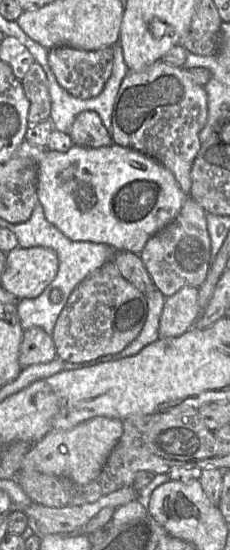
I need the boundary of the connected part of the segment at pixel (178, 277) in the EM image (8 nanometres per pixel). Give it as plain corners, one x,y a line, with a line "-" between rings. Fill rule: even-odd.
191,197
182,204
177,216
163,229
151,236
139,256
156,288
165,297
184,286
199,287
210,267
210,236
205,210

